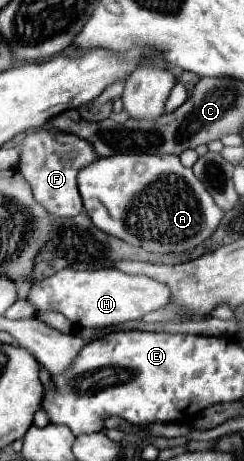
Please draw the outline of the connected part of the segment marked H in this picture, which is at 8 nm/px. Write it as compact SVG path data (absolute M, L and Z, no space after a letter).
M63 269L49 279L35 281L27 295L27 301L35 305L37 313L57 311L79 327L105 327L141 319L143 315L165 307L169 303L169 297L171 293L163 283L145 275L127 275L119 269Z

